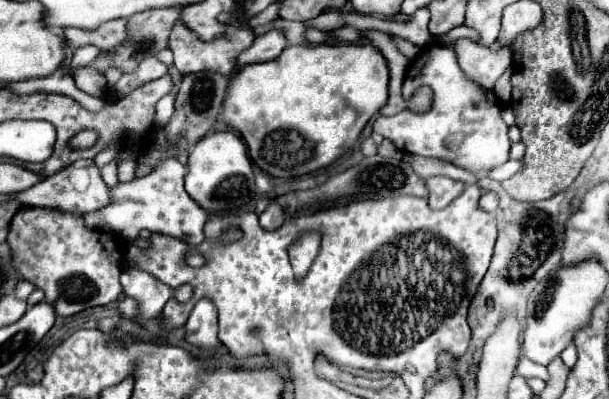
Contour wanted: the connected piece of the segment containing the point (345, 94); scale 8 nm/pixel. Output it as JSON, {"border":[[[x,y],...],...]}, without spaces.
{"border":[[[323,43],[323,45],[289,45],[289,47],[283,49],[283,53],[277,59],[267,61],[267,63],[247,65],[231,77],[229,93],[227,93],[227,99],[223,103],[223,119],[231,129],[241,133],[241,137],[245,139],[245,143],[249,147],[249,157],[265,173],[269,173],[273,177],[299,177],[299,175],[305,175],[305,173],[311,173],[315,169],[331,165],[339,157],[339,151],[351,149],[353,143],[359,139],[361,131],[365,129],[365,125],[369,123],[369,119],[379,115],[379,109],[387,103],[387,97],[389,97],[389,67],[385,63],[383,53],[379,49],[375,49],[373,45],[369,45],[369,43],[367,45],[329,45],[329,43]]]}

